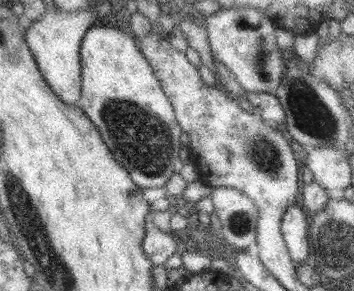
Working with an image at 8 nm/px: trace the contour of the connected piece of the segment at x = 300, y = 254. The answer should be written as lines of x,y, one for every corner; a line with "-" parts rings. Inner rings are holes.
296,205
287,210
282,221
282,232
290,255
298,264
311,261
310,224
311,219
305,214
305,210

